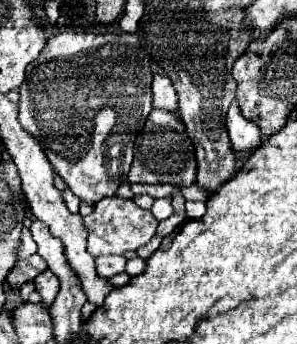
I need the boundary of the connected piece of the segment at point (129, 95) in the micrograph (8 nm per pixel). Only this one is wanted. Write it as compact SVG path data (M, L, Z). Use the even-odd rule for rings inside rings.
M60 31L54 37L48 39L44 51L40 53L40 57L36 61L32 61L26 69L26 79L20 85L20 113L18 113L18 121L20 125L34 135L48 161L52 163L54 171L64 179L64 183L68 185L68 189L86 205L96 205L100 199L104 197L112 197L116 195L118 187L122 183L126 183L128 179L128 171L130 171L130 163L132 163L132 149L134 149L134 139L138 135L138 131L142 129L148 113L152 111L152 91L150 91L150 83L152 83L152 69L150 69L150 55L142 49L138 37L134 33L80 33L80 31Z

